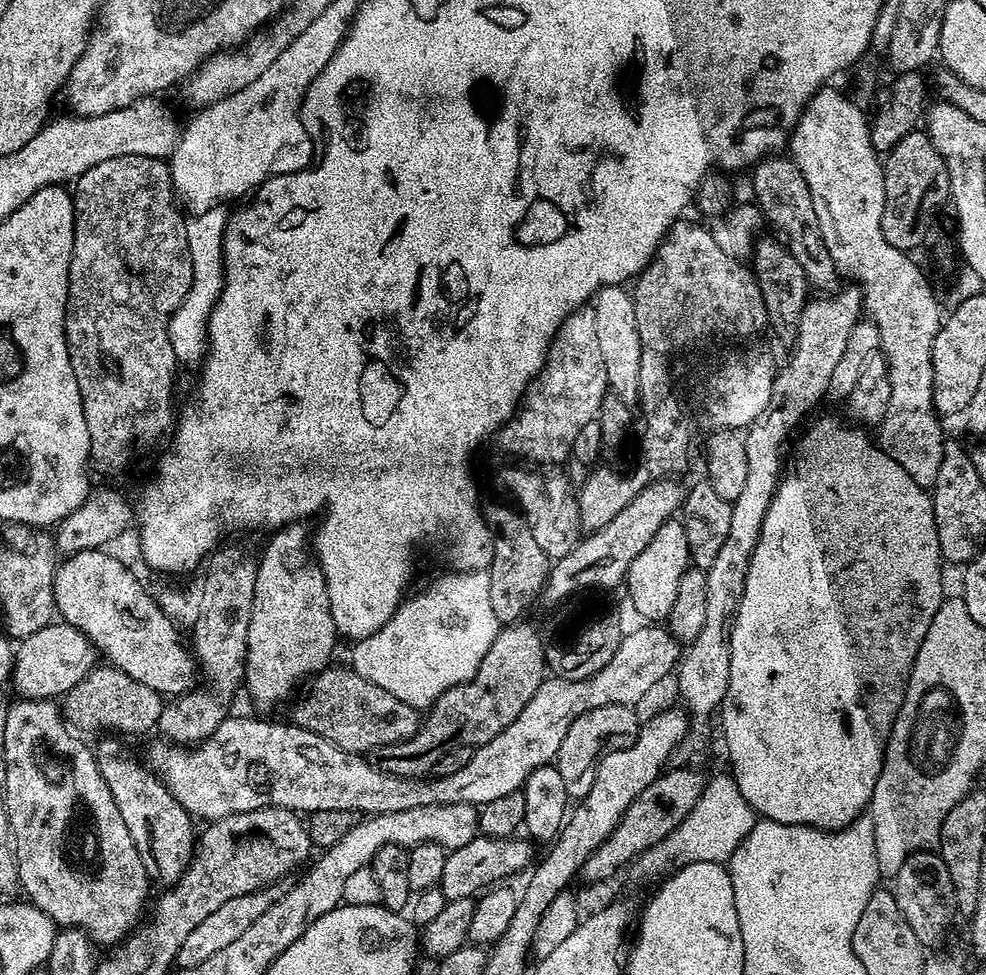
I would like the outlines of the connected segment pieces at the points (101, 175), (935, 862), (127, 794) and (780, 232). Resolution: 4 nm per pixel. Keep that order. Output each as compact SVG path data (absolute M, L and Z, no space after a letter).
M119 156L106 162L98 162L98 166L90 166L86 174L74 181L74 203L76 206L76 225L74 226L74 250L70 258L70 274L68 275L68 305L64 319L64 333L68 343L70 362L74 366L74 374L78 378L78 386L82 394L82 410L86 414L86 426L90 430L90 456L100 468L109 468L112 472L120 472L132 460L136 448L148 448L160 439L167 437L174 428L174 412L172 416L172 387L176 384L176 368L178 361L174 354L174 346L170 342L168 324L178 310L186 290L192 281L190 266L190 246L186 246L186 220L174 199L172 191L172 175L163 159L154 156Z
M932 850L911 852L902 862L896 876L891 877L890 891L892 897L898 902L898 910L910 922L910 930L918 938L918 942L925 946L940 944L948 927L952 924L952 915L958 912L954 886L950 882L950 870L946 870L946 862Z
M108 739L112 740L95 745L94 751L102 778L106 778L106 786L110 786L114 806L118 806L122 822L126 822L126 830L130 830L130 838L134 838L134 846L142 858L142 866L146 866L149 881L156 883L157 880L160 886L174 885L180 881L180 875L192 861L198 839L197 833L192 833L193 817L188 815L188 811L155 771L147 767L144 769L138 761L132 760L131 754L124 749L123 739Z
M773 154L764 157L751 169L752 192L756 195L755 203L762 213L763 219L769 220L776 227L775 235L786 242L787 248L795 261L805 271L809 285L816 290L828 290L838 273L826 246L820 237L818 214L814 214L814 206L810 202L810 192L802 170L798 170L795 160L784 154Z

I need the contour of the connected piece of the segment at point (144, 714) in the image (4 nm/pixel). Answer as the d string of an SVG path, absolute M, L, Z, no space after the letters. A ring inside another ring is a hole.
M111 666L93 668L82 682L78 682L78 686L62 697L64 718L73 729L85 728L88 732L96 732L99 728L109 728L112 731L109 733L125 737L140 736L151 728L153 731L160 723L164 705L160 693L150 690L150 686L142 686L142 682L136 682L130 674Z

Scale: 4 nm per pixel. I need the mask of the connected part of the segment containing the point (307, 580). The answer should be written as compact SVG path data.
M297 522L275 529L264 553L258 556L256 606L250 614L246 661L246 692L248 688L256 704L280 704L288 695L291 697L304 675L319 672L331 661L332 647L338 641L330 614L328 584L319 567L310 562L310 532L304 526Z

